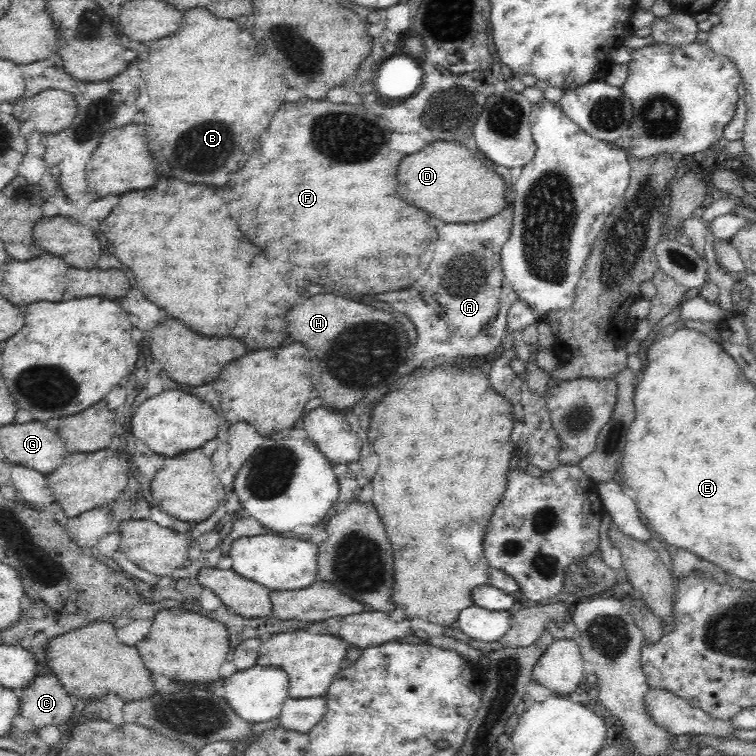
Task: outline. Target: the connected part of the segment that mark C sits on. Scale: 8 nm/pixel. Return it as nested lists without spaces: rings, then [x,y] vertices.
[[[43,671],[33,680],[33,683],[29,684],[29,687],[24,687],[22,697],[19,699],[21,700],[21,715],[32,720],[32,724],[38,729],[51,724],[56,726],[64,724],[70,719],[74,710],[70,695],[51,671]]]

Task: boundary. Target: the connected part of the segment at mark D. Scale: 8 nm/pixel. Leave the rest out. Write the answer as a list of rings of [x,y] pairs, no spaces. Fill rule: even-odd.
[[[434,142],[420,152],[406,156],[398,166],[398,194],[426,210],[428,214],[442,218],[446,224],[486,220],[506,208],[504,179],[490,170],[484,160],[470,154],[468,148],[454,142]]]

